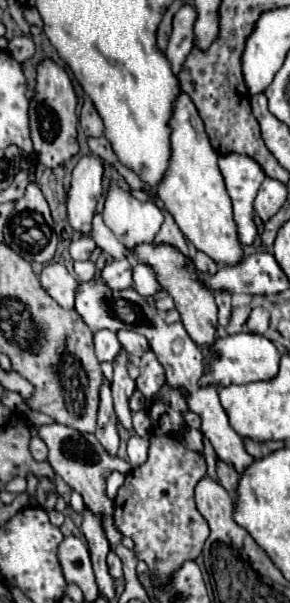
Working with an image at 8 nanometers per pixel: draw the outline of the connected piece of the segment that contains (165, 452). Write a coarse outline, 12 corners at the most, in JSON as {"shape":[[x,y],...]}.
{"shape":[[152,436],[114,522],[164,584],[196,560],[206,460]]}

